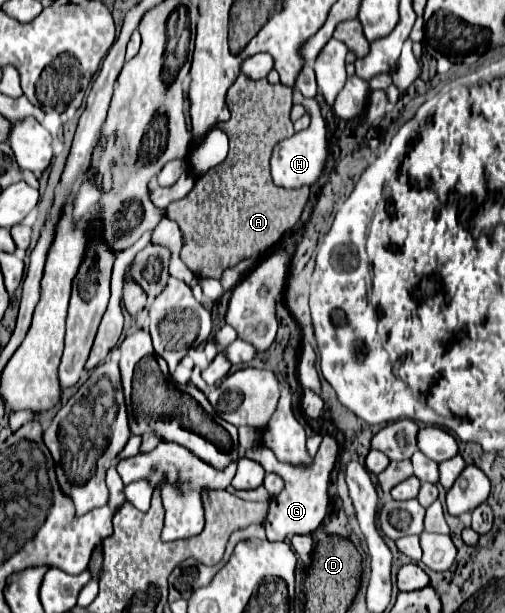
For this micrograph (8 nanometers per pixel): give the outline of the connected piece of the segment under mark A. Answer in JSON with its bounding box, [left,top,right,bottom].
[167,76,309,278]

